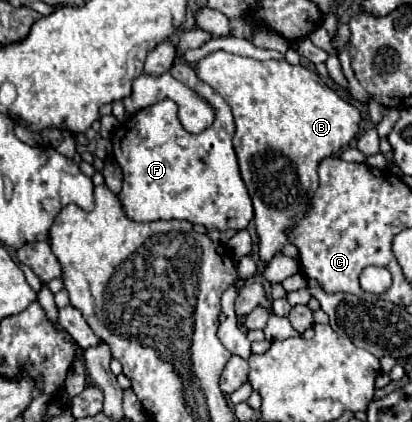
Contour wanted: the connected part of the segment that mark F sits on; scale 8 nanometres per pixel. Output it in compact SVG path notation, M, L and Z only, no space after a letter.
M175 63L171 75L205 97L217 117L211 127L193 135L179 123L177 105L171 99L163 99L125 121L117 129L119 145L115 145L115 159L123 171L123 189L119 193L123 209L129 219L139 223L183 219L217 231L247 229L253 219L253 207L233 151L235 121L231 107L215 89L199 81L195 69L187 63Z

